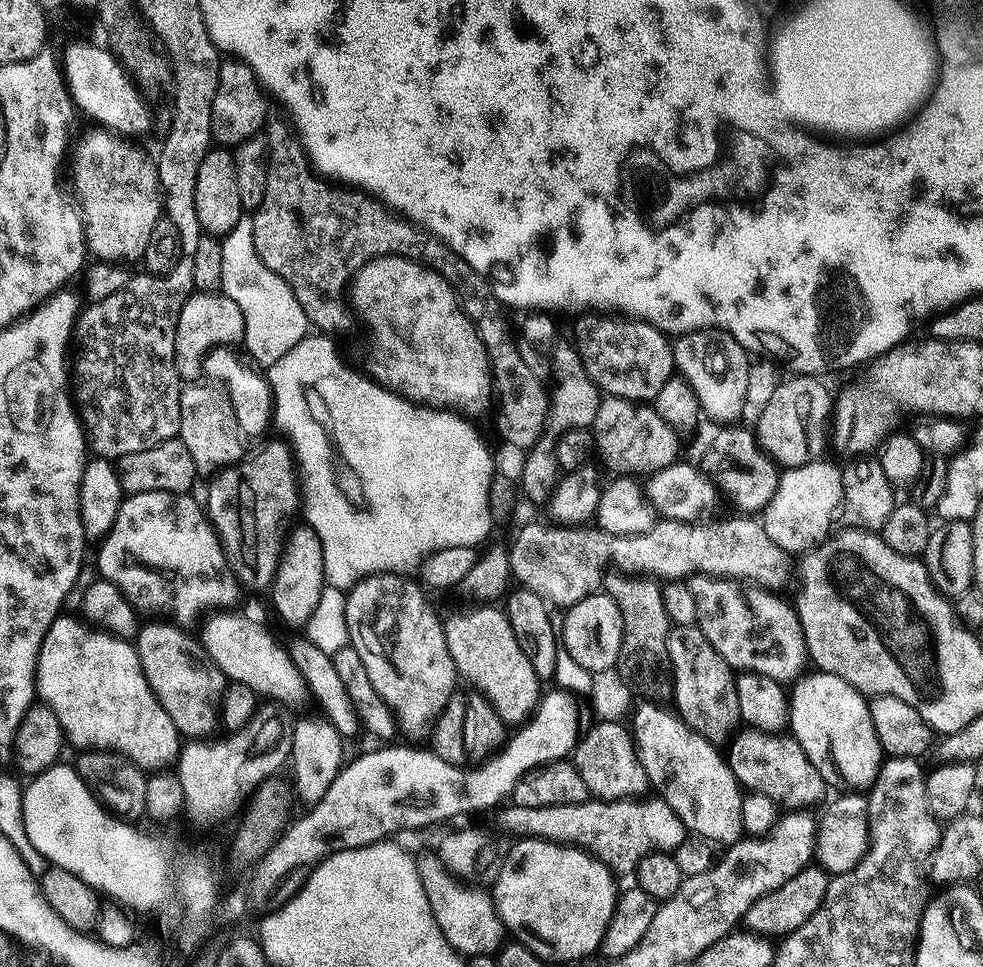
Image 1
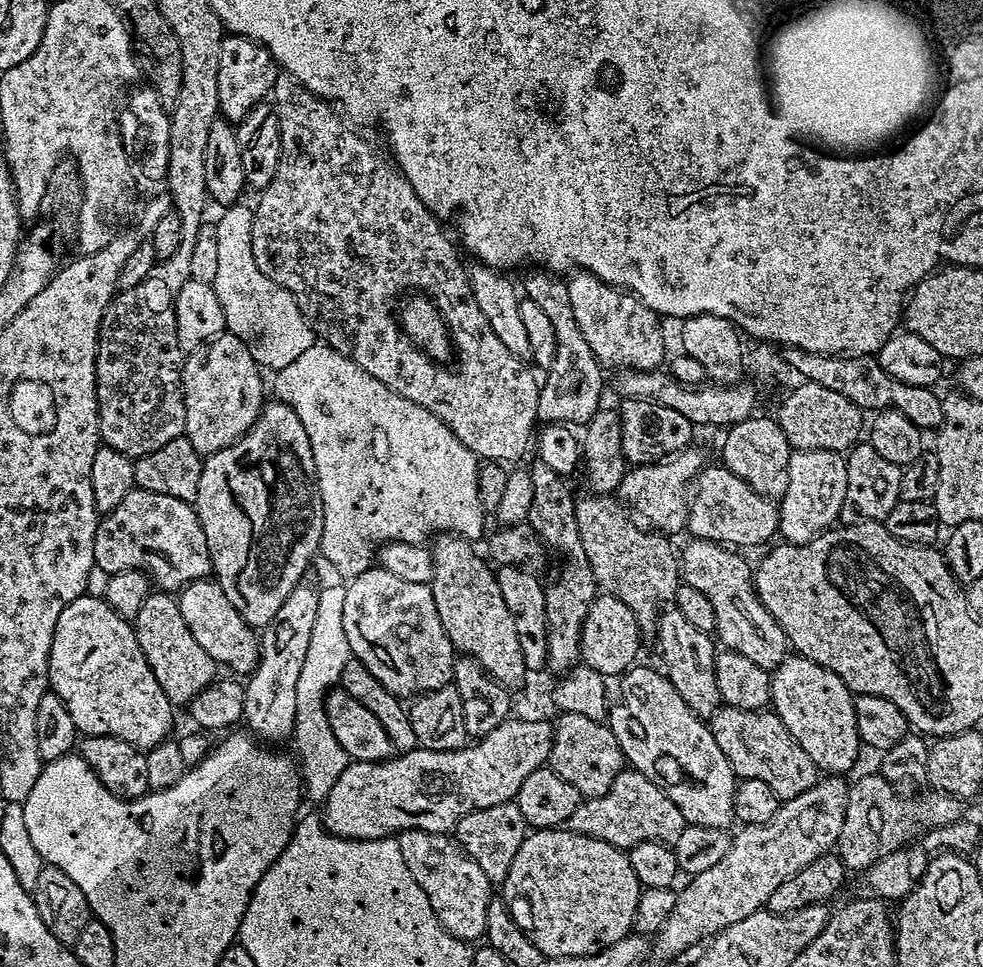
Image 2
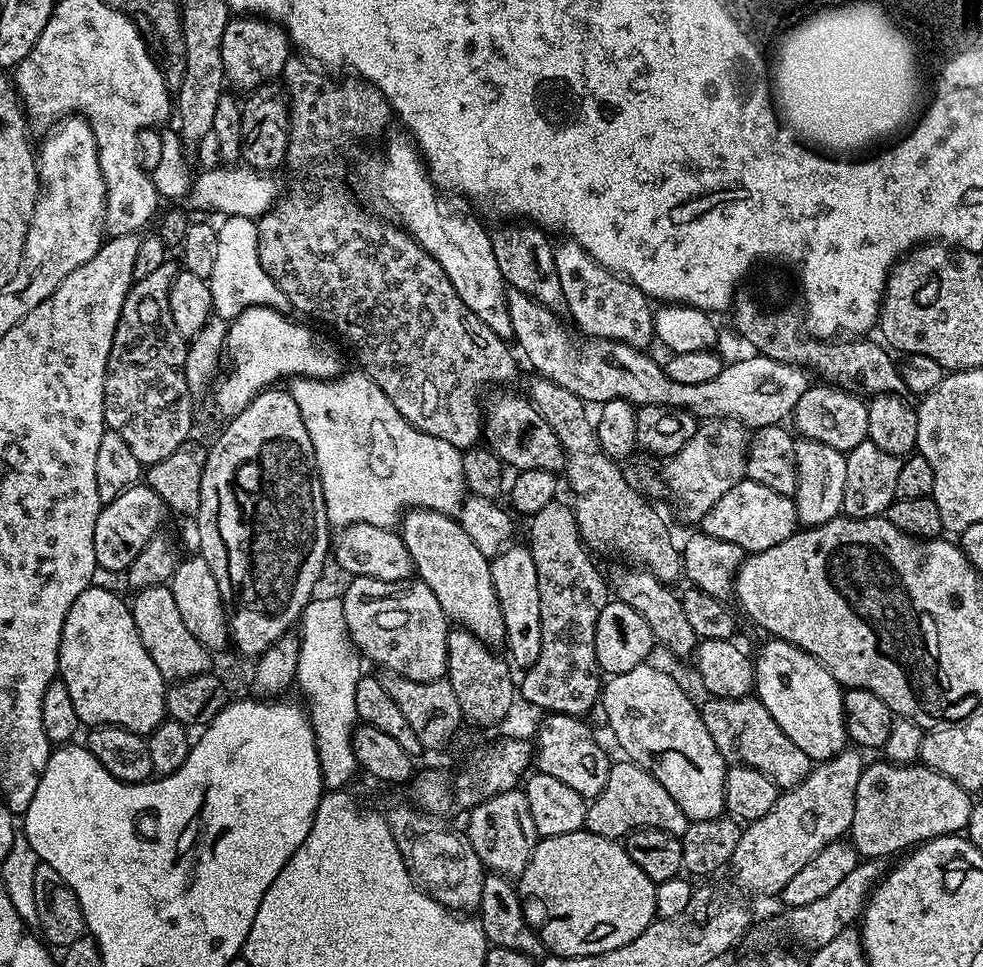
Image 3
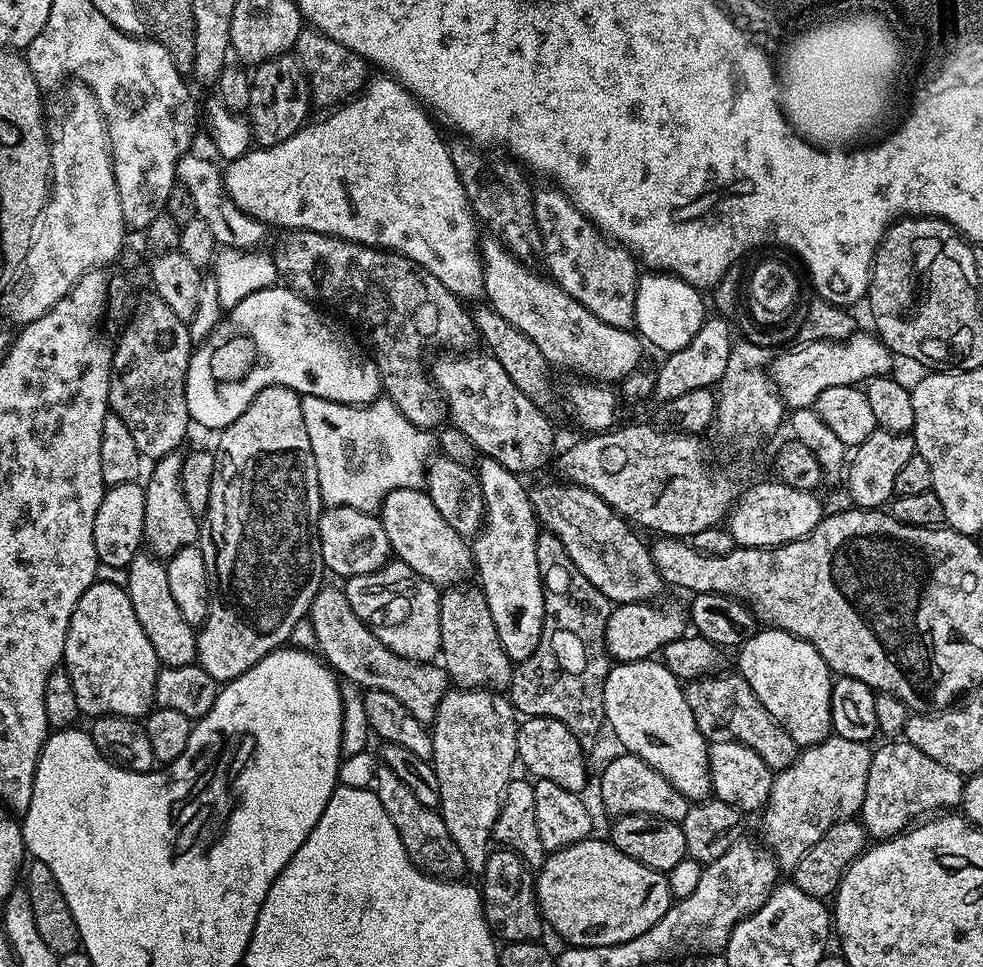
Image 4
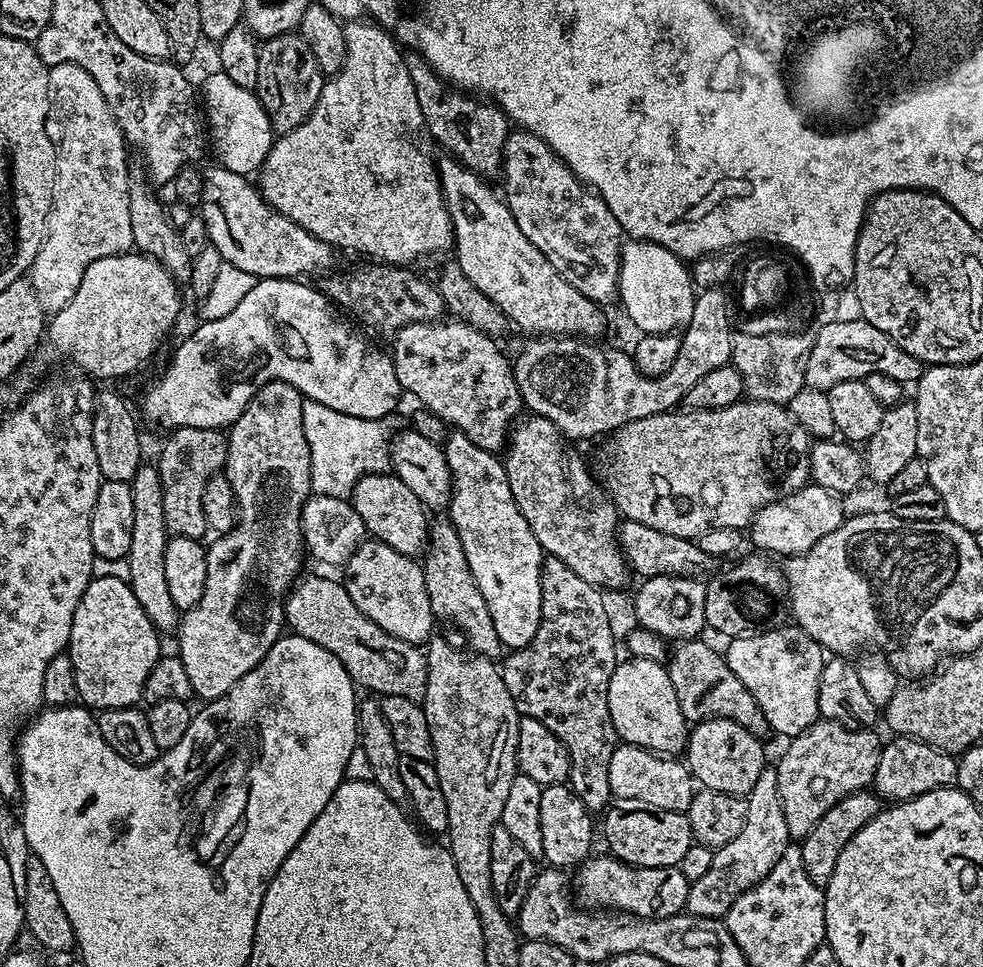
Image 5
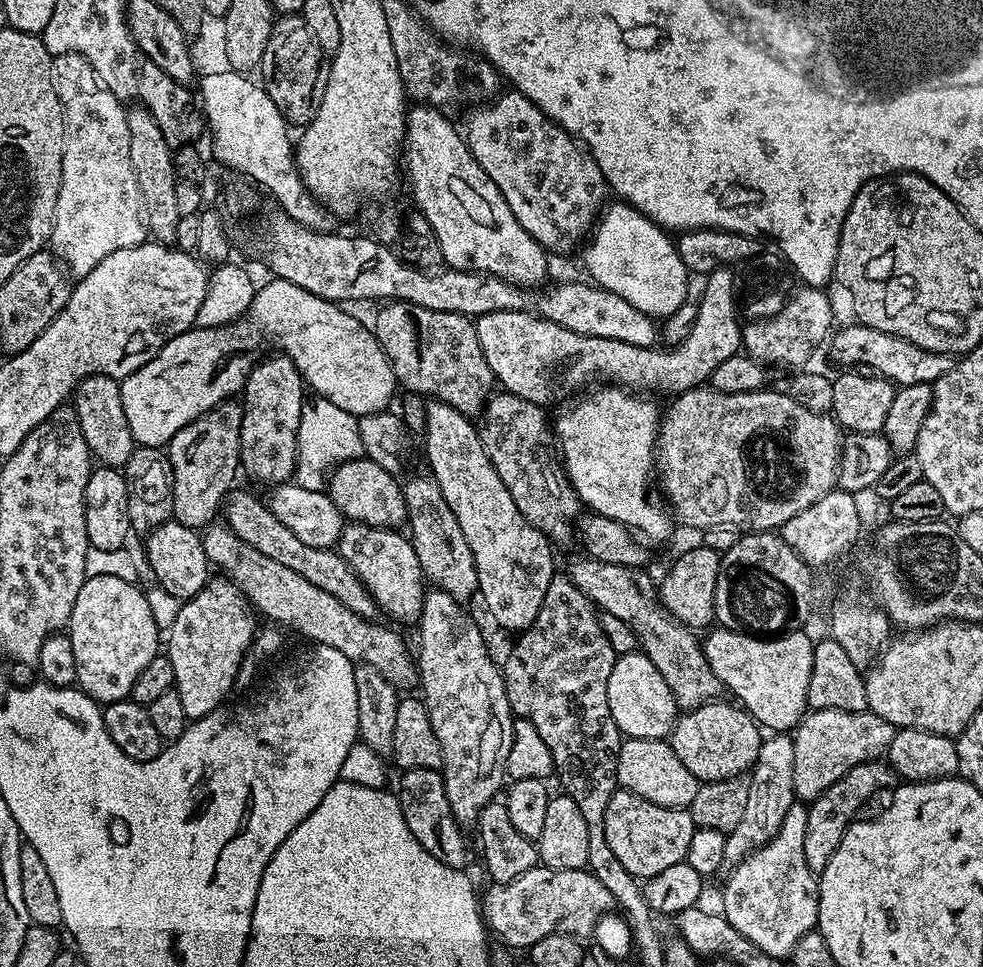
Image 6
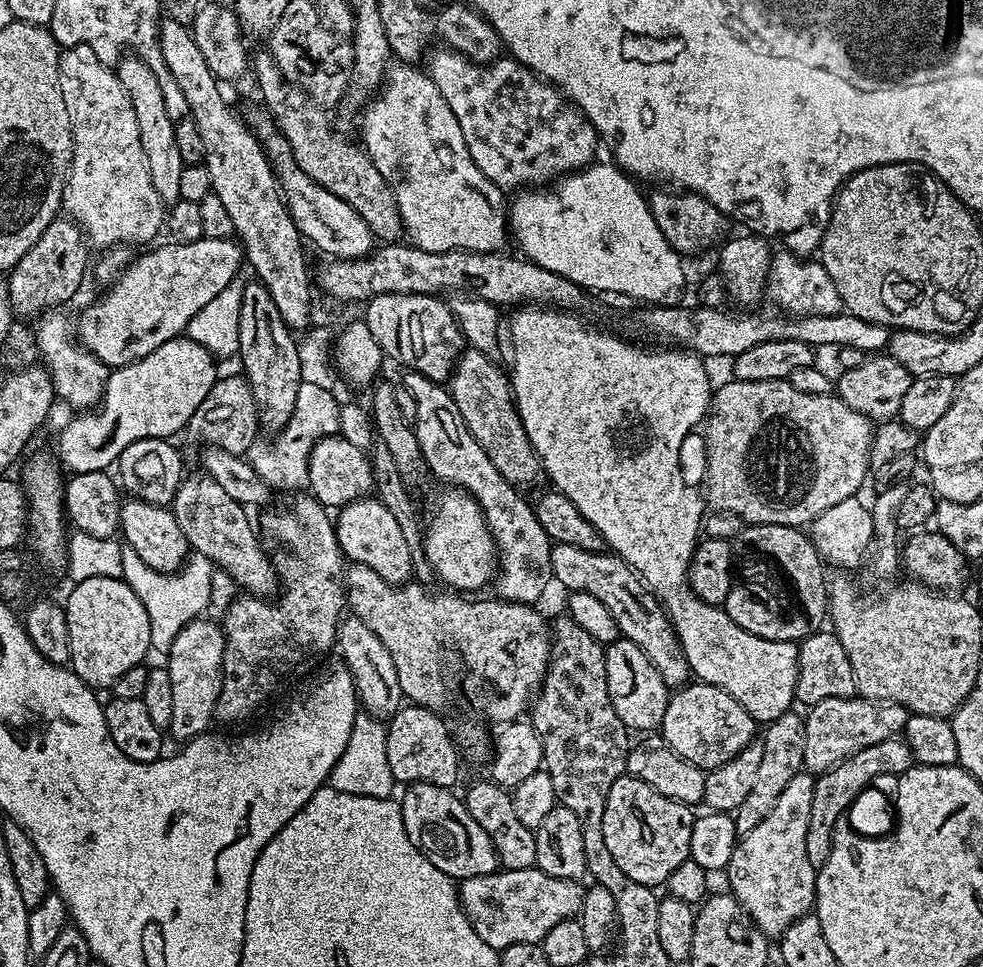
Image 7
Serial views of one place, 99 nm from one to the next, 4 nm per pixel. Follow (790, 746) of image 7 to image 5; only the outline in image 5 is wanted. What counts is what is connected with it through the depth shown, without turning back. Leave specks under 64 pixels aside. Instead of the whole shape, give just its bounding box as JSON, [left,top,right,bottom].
[687,766,790,917]

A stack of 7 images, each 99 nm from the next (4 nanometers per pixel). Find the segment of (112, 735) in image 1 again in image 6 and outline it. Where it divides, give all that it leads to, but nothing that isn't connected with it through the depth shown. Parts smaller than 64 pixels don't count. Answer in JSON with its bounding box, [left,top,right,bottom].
[66,576,162,705]

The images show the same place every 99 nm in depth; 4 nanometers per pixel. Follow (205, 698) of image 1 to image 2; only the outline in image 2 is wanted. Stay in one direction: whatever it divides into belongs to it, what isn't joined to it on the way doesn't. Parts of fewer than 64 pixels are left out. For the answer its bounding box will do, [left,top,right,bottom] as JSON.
[134,590,218,706]

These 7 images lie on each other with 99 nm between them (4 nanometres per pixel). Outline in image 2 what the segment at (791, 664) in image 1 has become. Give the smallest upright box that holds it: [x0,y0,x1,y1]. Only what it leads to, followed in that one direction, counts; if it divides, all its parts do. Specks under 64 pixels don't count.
[678,538,790,670]

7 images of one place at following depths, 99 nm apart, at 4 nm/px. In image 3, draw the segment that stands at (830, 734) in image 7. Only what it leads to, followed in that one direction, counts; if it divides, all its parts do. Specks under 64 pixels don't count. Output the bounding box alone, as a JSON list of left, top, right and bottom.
[730,750,866,897]

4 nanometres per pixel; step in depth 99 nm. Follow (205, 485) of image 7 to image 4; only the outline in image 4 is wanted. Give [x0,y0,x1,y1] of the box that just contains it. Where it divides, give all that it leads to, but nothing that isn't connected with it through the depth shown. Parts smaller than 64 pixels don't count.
[306,587,450,725]

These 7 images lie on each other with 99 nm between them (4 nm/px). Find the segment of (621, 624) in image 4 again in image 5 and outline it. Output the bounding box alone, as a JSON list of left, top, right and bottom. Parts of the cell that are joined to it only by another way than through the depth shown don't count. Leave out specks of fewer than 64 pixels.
[632,576,706,642]

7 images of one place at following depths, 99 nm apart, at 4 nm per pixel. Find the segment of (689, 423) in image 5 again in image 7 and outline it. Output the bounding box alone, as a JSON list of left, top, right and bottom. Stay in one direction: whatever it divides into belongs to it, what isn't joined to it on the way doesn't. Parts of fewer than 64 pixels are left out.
[703,378,873,526]

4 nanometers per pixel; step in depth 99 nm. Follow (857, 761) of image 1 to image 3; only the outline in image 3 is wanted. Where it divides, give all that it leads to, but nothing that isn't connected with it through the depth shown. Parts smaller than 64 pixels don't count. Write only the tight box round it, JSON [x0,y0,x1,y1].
[755,639,849,762]

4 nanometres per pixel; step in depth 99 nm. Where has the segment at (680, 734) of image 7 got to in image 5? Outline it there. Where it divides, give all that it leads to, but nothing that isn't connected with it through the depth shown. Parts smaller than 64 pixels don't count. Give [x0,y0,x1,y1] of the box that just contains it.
[686,718,766,798]

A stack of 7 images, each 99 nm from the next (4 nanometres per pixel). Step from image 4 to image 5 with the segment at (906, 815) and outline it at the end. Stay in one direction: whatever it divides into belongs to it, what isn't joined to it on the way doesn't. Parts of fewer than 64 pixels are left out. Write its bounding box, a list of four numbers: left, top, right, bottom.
[874,736,957,802]

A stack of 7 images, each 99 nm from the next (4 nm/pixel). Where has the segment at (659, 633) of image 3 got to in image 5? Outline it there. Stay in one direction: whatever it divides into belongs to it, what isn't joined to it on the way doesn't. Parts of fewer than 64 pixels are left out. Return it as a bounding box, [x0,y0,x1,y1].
[503,414,630,590]

